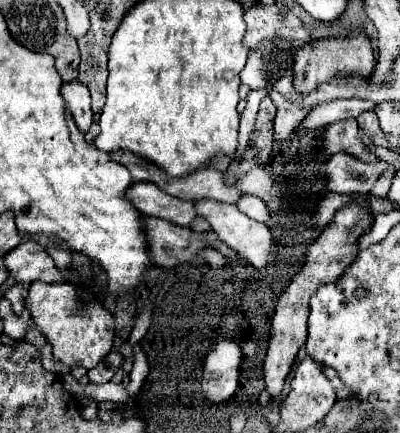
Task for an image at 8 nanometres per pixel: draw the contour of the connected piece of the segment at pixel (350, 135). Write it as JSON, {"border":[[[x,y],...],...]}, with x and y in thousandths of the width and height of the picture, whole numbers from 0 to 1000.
{"border":[[[860,275],[845,284],[820,289],[805,303],[805,339],[815,358],[835,358],[835,353],[870,353],[900,372],[915,376],[945,376],[940,358],[930,358],[910,330],[895,316],[895,284],[885,275]]]}

